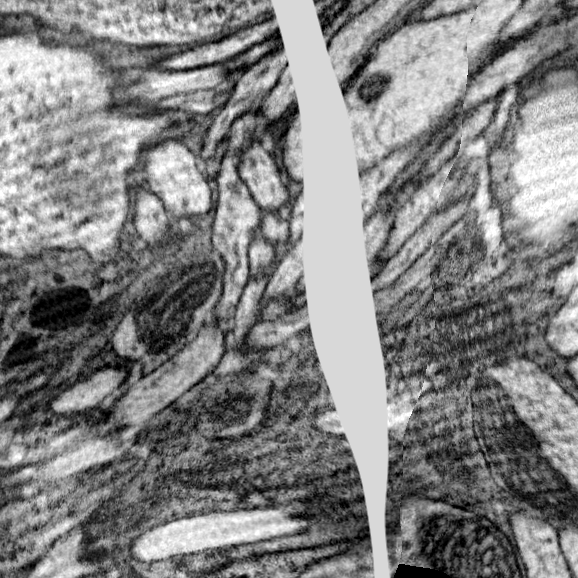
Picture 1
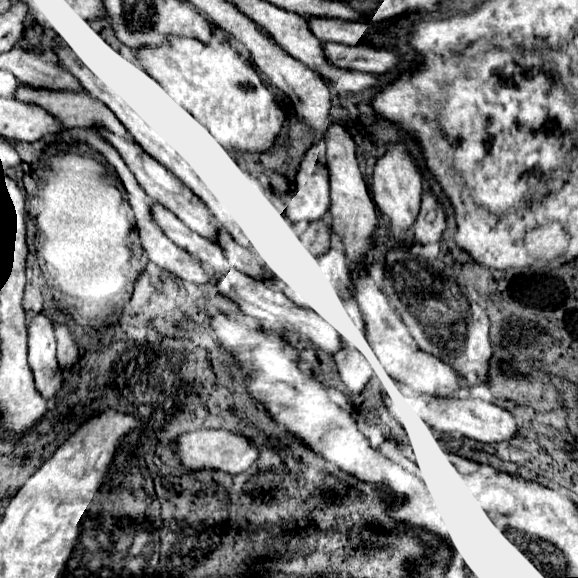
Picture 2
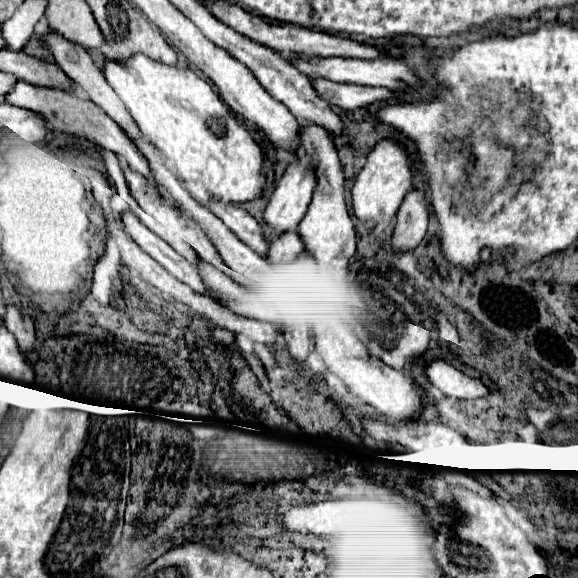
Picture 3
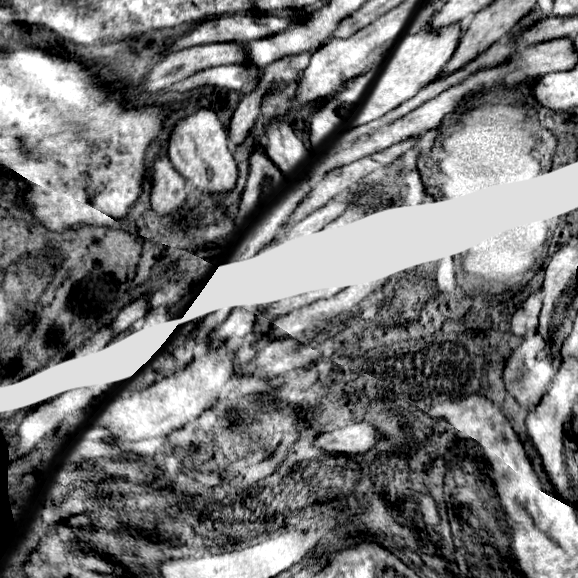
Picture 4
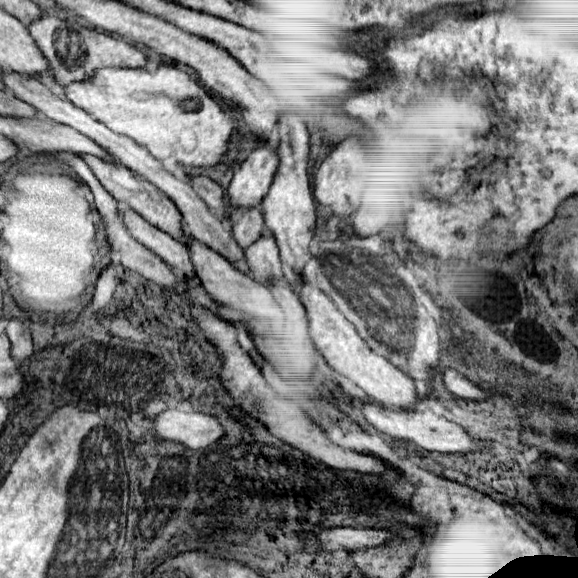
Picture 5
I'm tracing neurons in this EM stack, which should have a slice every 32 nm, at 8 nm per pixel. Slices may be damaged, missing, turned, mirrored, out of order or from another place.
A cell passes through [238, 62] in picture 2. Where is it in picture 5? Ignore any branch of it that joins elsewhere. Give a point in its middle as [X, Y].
[165, 114]

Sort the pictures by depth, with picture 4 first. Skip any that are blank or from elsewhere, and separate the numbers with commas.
4, 1, 3, 5, 2

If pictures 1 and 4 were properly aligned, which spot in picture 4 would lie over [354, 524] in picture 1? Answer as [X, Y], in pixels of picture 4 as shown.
[336, 540]

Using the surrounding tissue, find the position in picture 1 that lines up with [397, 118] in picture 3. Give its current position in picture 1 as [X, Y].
[165, 125]

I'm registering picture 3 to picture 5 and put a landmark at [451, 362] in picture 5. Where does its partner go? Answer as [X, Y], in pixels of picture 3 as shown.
[441, 357]

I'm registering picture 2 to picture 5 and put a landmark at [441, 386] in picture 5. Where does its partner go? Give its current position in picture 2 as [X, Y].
[490, 372]

